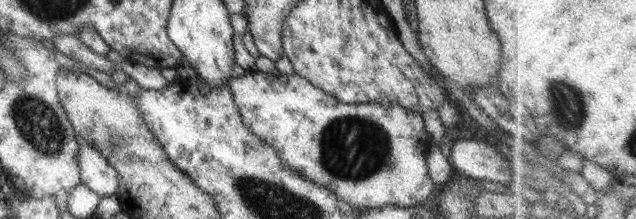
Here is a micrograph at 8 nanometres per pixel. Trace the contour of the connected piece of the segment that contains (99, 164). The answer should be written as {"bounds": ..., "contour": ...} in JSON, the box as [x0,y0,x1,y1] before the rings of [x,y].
{"bounds":[77,145,119,197],"contour":[[[80,145],[77,155],[81,184],[102,197],[117,195],[119,177],[117,171],[107,162],[106,158],[92,145]]]}

